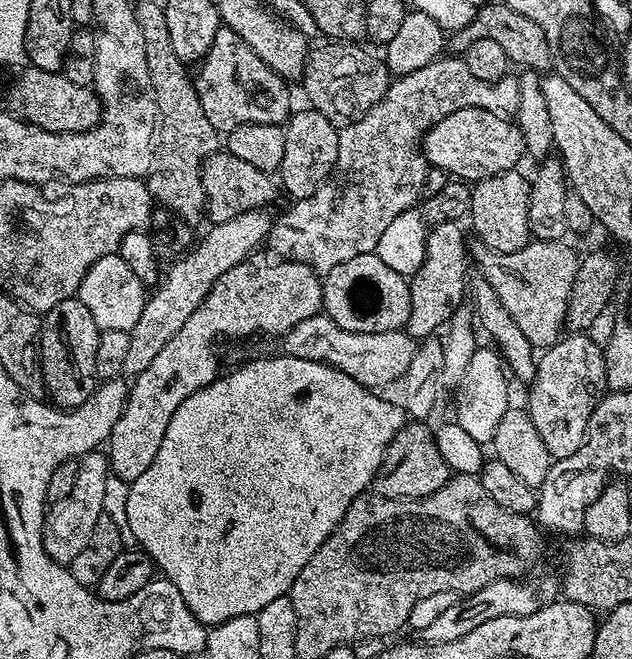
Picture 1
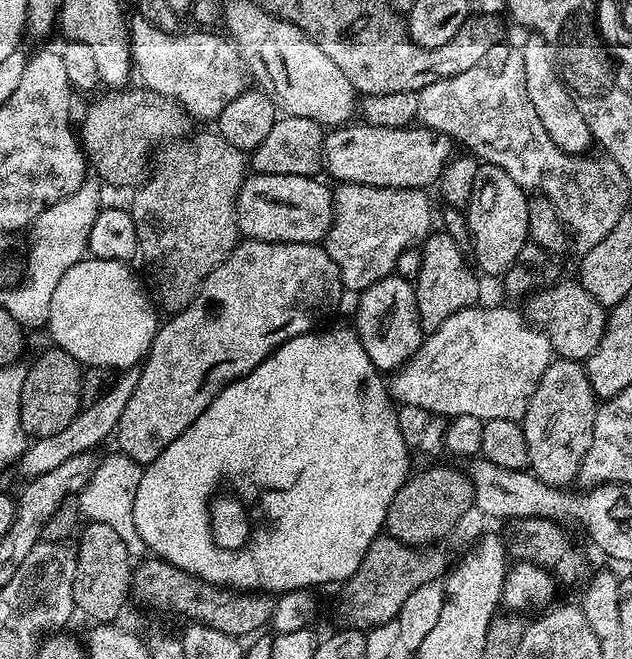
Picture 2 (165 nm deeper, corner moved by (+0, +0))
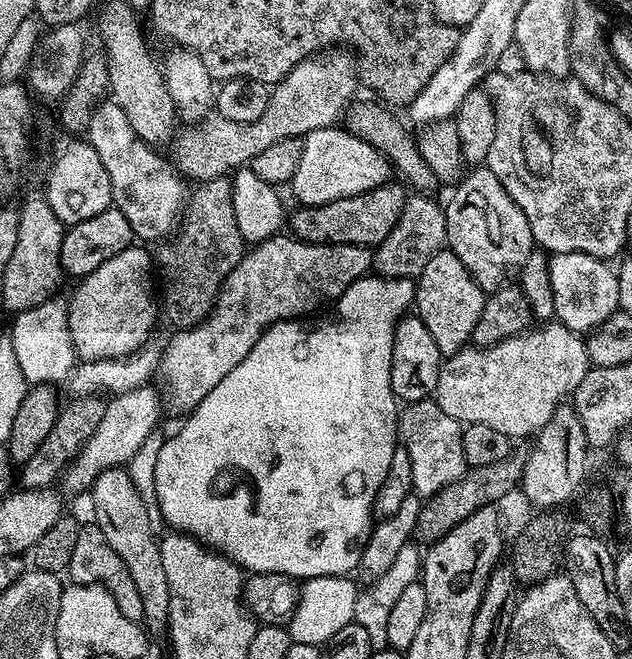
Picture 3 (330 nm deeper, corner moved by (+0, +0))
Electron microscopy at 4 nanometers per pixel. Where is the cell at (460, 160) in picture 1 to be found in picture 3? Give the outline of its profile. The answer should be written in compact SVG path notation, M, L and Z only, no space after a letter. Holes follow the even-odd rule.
M333 126L314 130L302 139L302 158L290 182L290 189L300 199L301 205L325 204L338 198L357 196L389 183L391 176L388 175L393 175L394 169L388 157L348 131L347 127Z

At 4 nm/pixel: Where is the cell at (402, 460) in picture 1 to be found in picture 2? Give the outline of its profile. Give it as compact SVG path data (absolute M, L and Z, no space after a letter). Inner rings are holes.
M428 468L425 472L417 471L409 475L408 481L394 494L394 502L390 502L390 510L384 519L384 528L387 535L404 544L410 544L414 548L436 546L443 536L448 536L456 528L456 523L469 511L473 511L476 499L474 498L474 486L472 477L467 471L459 472L456 468Z

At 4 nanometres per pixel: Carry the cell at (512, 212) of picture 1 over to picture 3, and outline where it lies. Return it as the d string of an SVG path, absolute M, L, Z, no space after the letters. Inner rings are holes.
M473 167L451 192L448 204L443 205L447 247L458 254L484 293L494 293L519 277L526 258L534 251L530 222L488 167Z

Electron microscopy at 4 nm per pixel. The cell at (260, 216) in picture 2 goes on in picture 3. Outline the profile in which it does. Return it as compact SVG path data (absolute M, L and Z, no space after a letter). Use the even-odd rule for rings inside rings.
M389 182L380 188L375 188L369 192L351 196L350 198L338 198L334 202L326 202L325 204L297 207L297 212L293 216L291 213L290 216L290 224L292 220L291 235L297 240L305 240L311 244L362 244L365 246L379 246L388 237L390 230L394 230L394 226L404 209L406 191L404 192L405 185L403 183L400 184Z

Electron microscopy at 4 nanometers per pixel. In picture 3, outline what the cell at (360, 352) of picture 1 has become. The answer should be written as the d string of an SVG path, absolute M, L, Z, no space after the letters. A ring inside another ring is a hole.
M548 322L537 332L525 330L518 336L511 336L489 348L465 346L461 352L455 352L440 365L438 386L434 399L442 406L445 414L450 414L460 425L485 424L493 430L499 430L509 438L516 436L535 437L536 433L550 422L550 418L571 397L572 393L586 378L590 367L588 346L581 333L571 332L559 322Z

